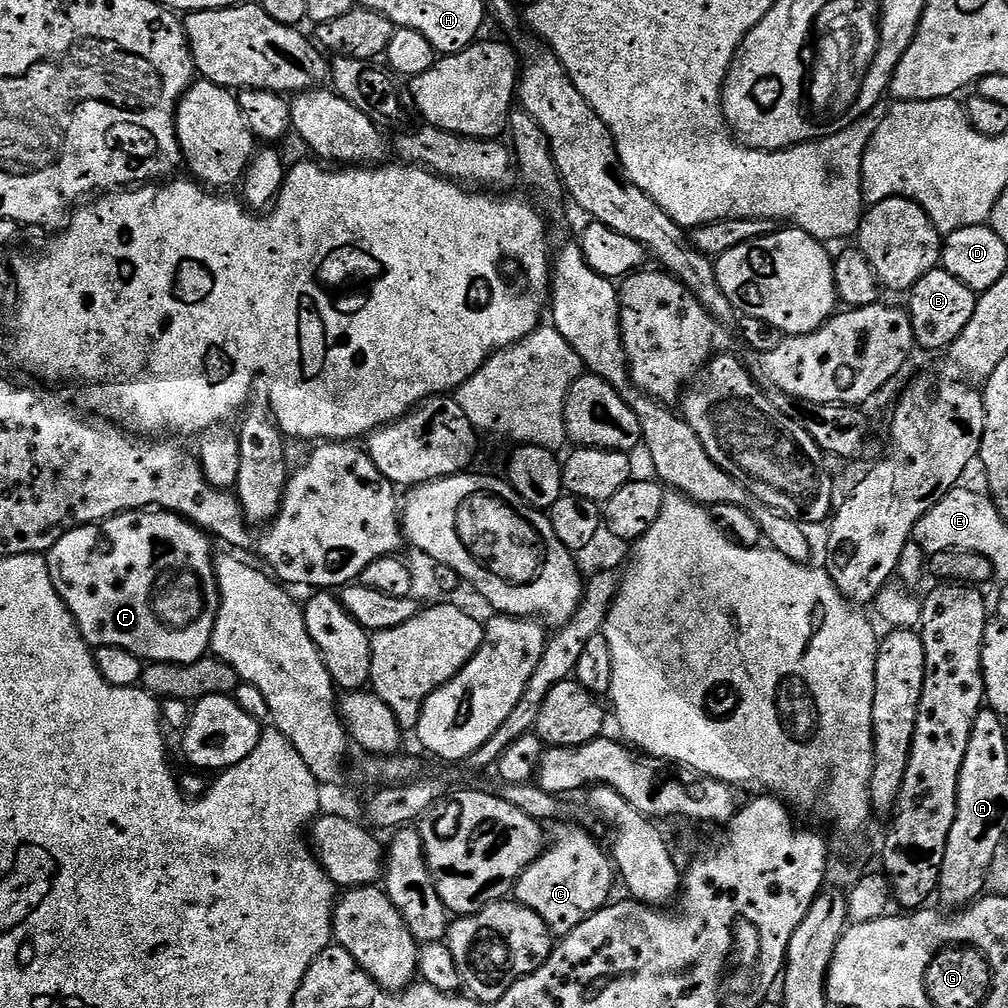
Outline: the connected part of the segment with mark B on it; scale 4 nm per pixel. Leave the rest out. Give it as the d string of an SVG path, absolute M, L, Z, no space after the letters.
M942 266L932 268L907 293L906 311L912 320L914 338L919 347L924 347L928 352L936 352L939 348L947 349L970 326L970 318L974 318L977 293L970 290L954 274L950 274Z

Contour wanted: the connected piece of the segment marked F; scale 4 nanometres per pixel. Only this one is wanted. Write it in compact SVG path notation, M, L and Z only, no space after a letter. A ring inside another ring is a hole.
M141 510L139 512L121 512L119 516L101 520L98 524L82 524L78 528L71 528L65 536L58 538L58 542L46 554L46 559L50 578L54 582L54 590L58 590L62 602L76 619L76 624L88 645L96 648L118 646L122 650L130 650L130 654L140 657L145 662L189 664L195 660L205 659L209 655L214 634L214 622L218 618L220 609L220 587L216 581L216 561L211 543L213 544L213 541L208 533L197 528L195 524L191 524L183 516L177 516L174 512Z

